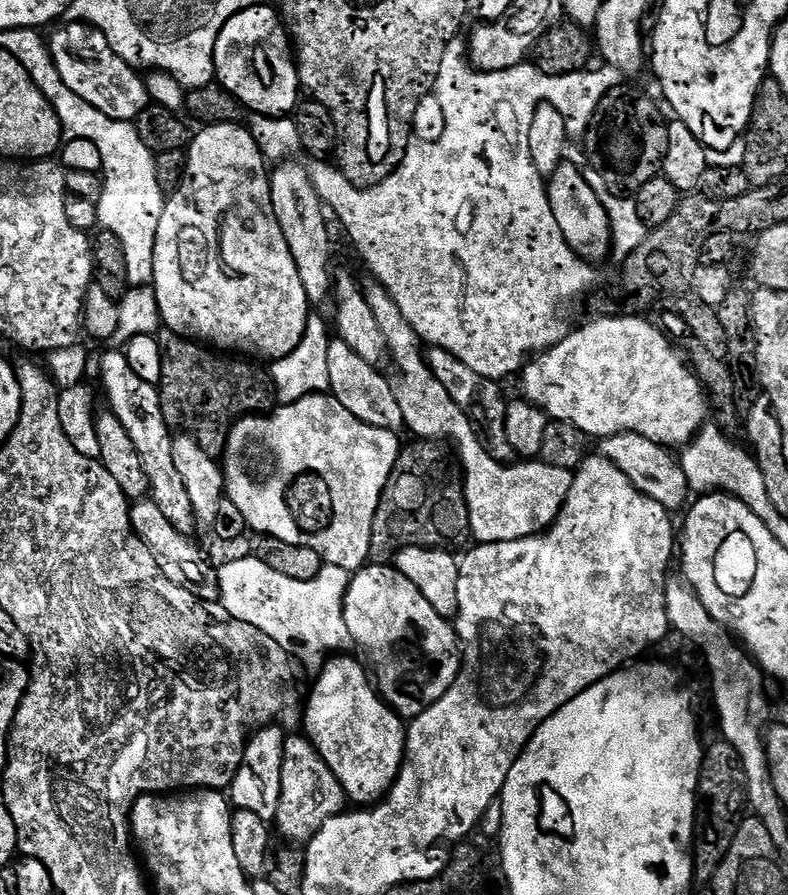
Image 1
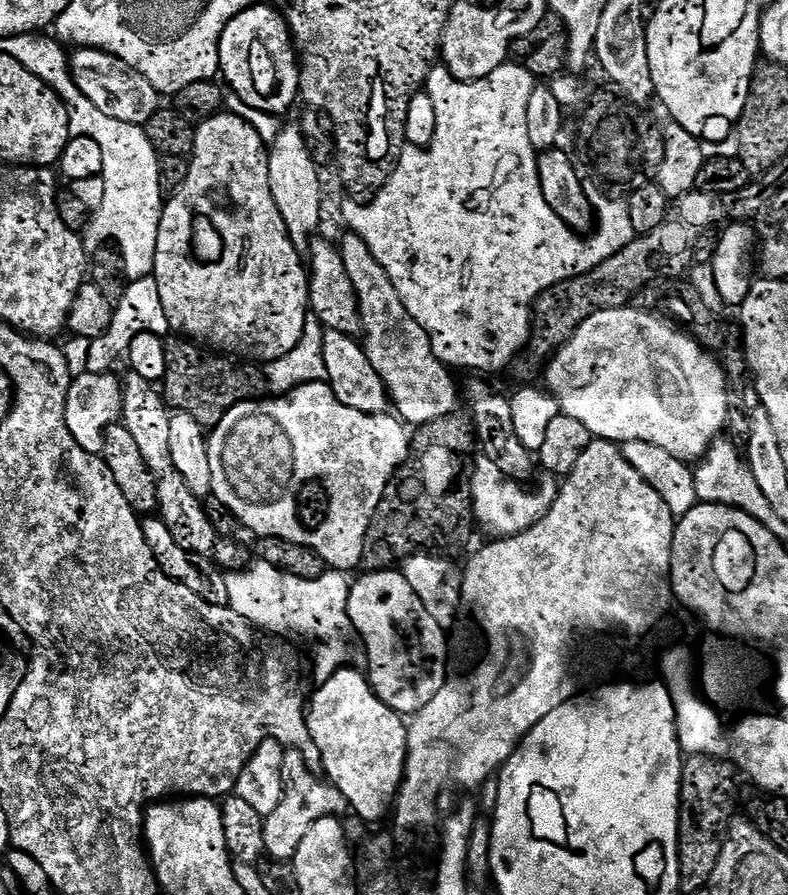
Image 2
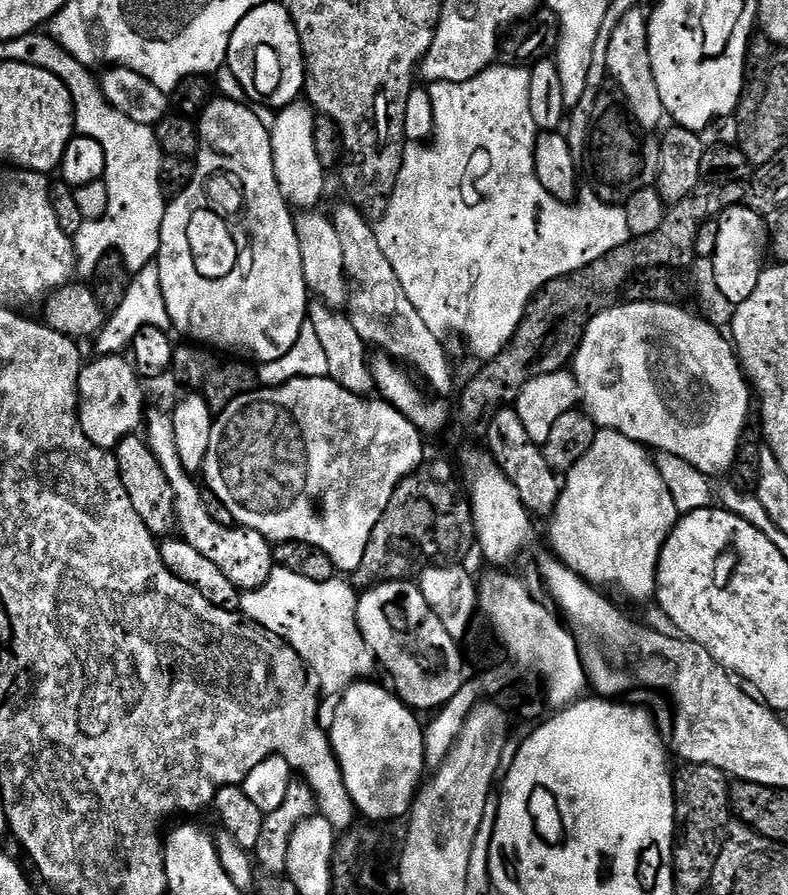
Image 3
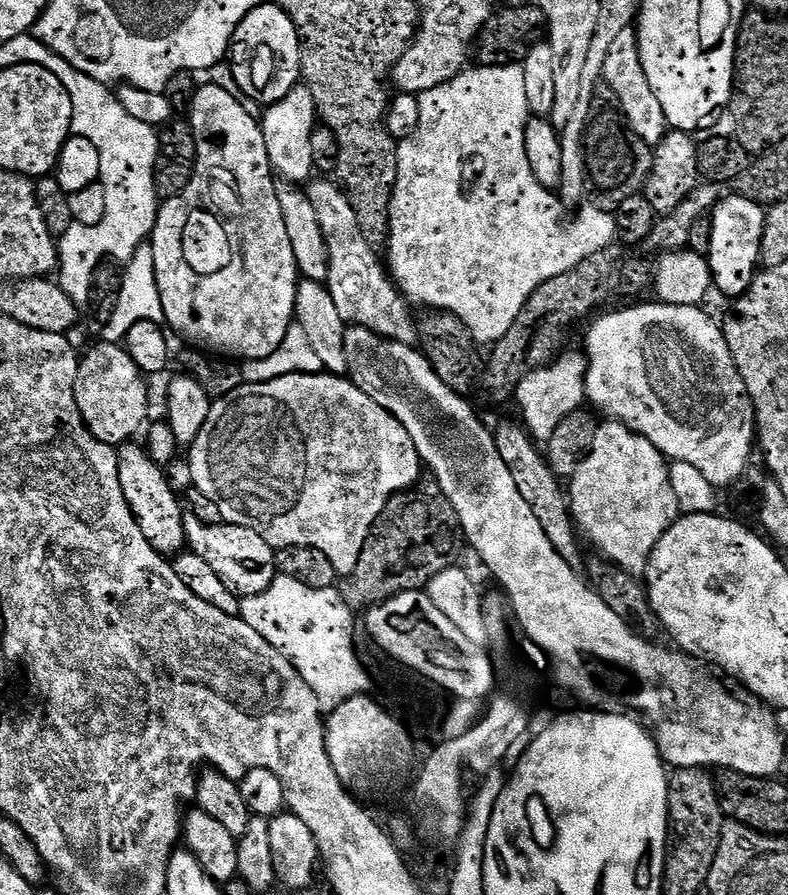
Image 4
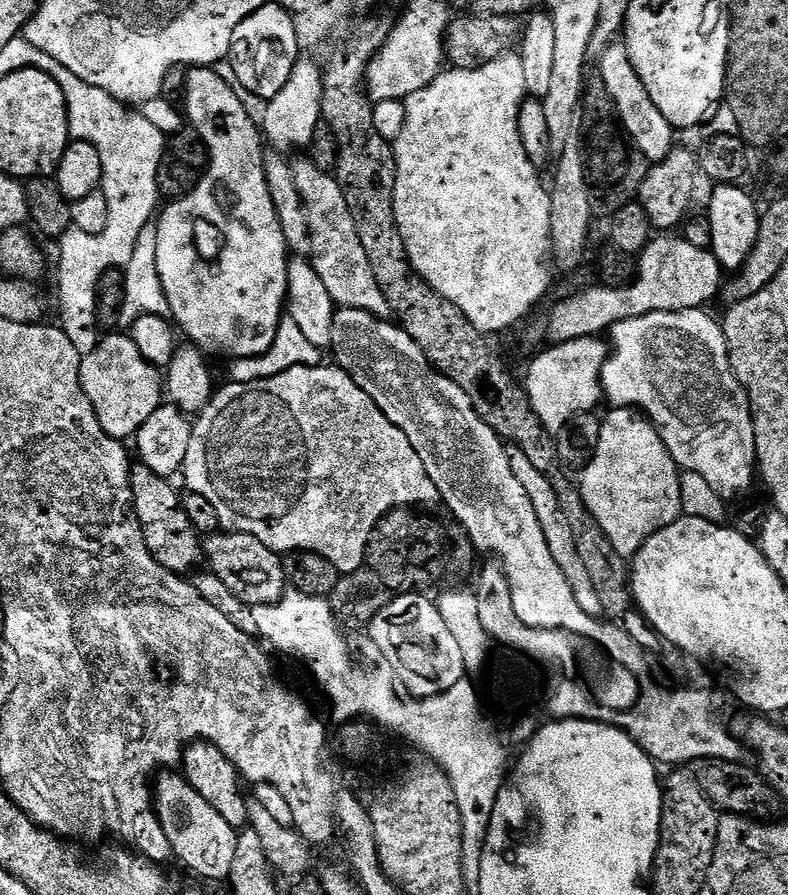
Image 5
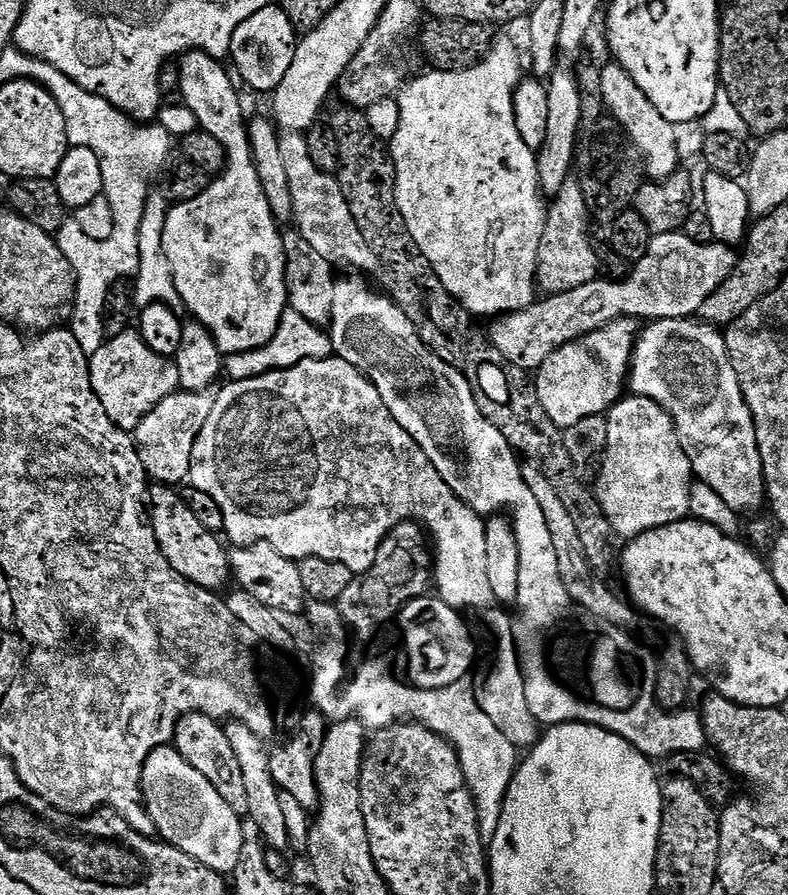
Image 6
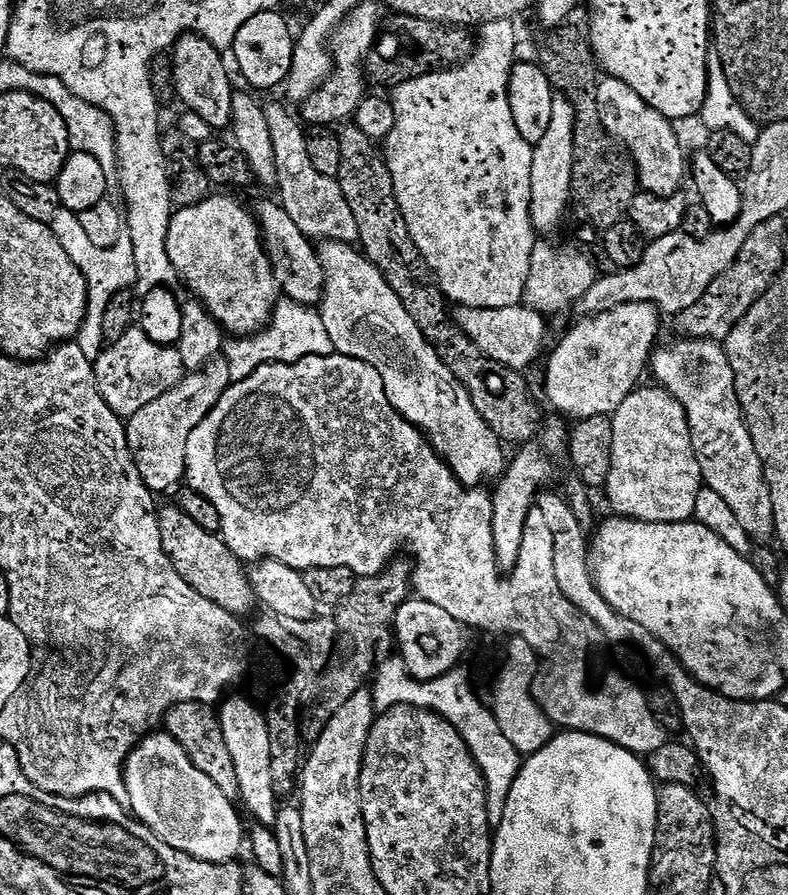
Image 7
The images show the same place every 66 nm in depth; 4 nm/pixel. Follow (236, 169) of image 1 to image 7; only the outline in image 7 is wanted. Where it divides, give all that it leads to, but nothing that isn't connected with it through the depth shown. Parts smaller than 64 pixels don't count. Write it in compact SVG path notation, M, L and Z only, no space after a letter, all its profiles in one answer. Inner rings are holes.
M185 34L171 49L172 65L174 66L174 82L179 103L187 111L198 114L208 122L214 130L227 129L232 123L232 94L234 85L228 77L228 68L224 65L221 49L206 42L204 36ZM213 194L198 206L179 209L173 215L168 231L168 257L177 271L179 279L192 291L208 313L220 323L225 333L236 338L251 338L268 326L272 312L276 309L278 285L274 278L272 263L264 251L264 237L251 207L247 208L240 200L228 196L232 194Z

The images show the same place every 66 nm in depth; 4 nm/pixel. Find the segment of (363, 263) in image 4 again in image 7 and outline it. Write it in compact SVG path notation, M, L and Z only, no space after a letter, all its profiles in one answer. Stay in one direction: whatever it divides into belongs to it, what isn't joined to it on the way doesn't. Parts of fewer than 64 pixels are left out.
M268 104L264 109L266 123L270 126L270 138L274 141L274 158L278 161L278 203L290 214L290 219L313 242L337 240L355 245L359 241L358 222L350 211L350 202L342 194L342 186L335 176L318 174L310 153L306 151L308 137L305 125L296 120L280 104Z

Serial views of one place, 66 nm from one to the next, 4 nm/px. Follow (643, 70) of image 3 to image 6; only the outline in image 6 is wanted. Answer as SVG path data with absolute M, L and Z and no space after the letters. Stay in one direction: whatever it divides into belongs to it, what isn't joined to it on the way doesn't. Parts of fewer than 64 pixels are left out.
M615 62L605 63L600 69L602 78L602 98L604 106L608 109L608 114L614 117L624 129L624 135L629 136L632 144L640 152L640 157L644 159L644 171L649 181L665 180L670 178L681 167L680 148L676 145L677 125L666 122L658 110L654 110L654 102L638 90L634 78L626 74L626 70Z

